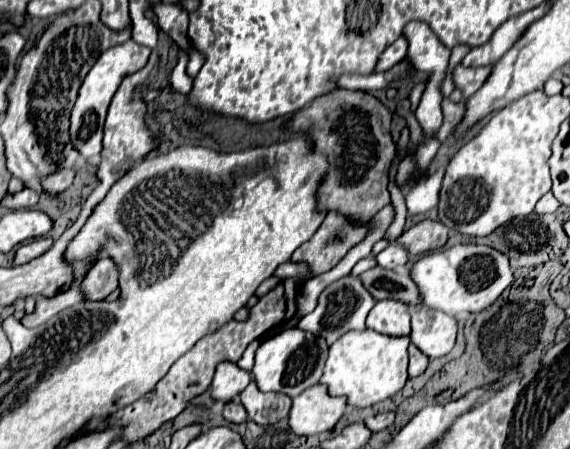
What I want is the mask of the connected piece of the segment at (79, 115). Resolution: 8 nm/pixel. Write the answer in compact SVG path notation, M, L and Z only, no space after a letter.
M127 40L125 44L119 44L119 46L113 46L109 50L105 50L95 66L89 70L89 74L85 76L81 88L79 88L79 96L77 96L77 102L73 106L73 112L71 112L71 140L75 144L75 148L81 152L83 158L93 158L93 156L99 156L101 152L101 138L103 138L103 124L105 124L105 116L107 116L107 106L111 104L111 98L115 94L115 90L119 88L119 82L135 72L135 70L141 70L147 60L149 60L149 54L151 50L147 46L141 46L133 40Z

